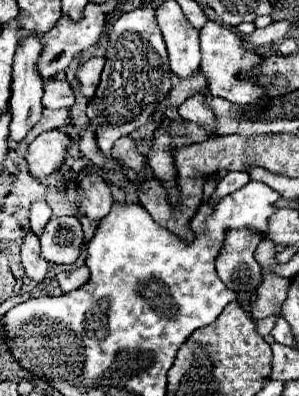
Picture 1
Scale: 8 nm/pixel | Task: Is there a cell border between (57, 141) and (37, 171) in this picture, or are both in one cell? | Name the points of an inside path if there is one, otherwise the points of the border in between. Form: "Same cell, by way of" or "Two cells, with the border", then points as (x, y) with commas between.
Same cell, by way of (48, 156)

